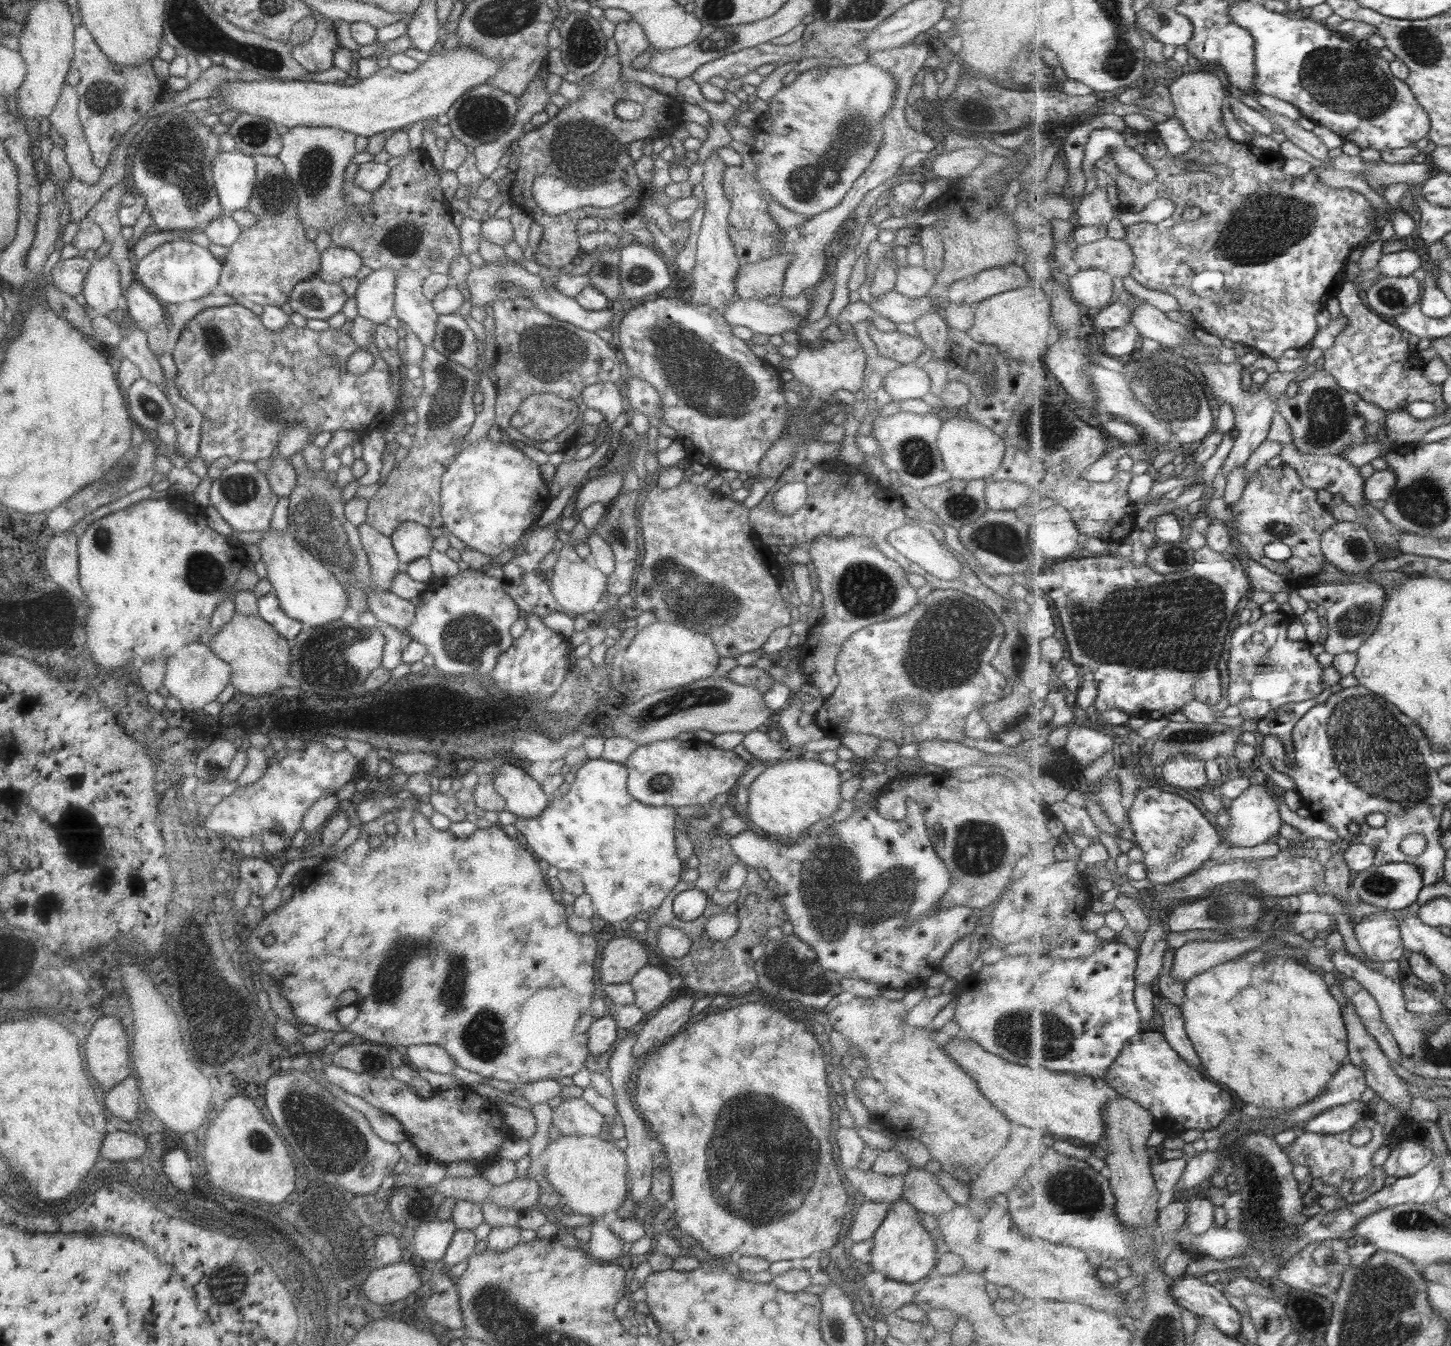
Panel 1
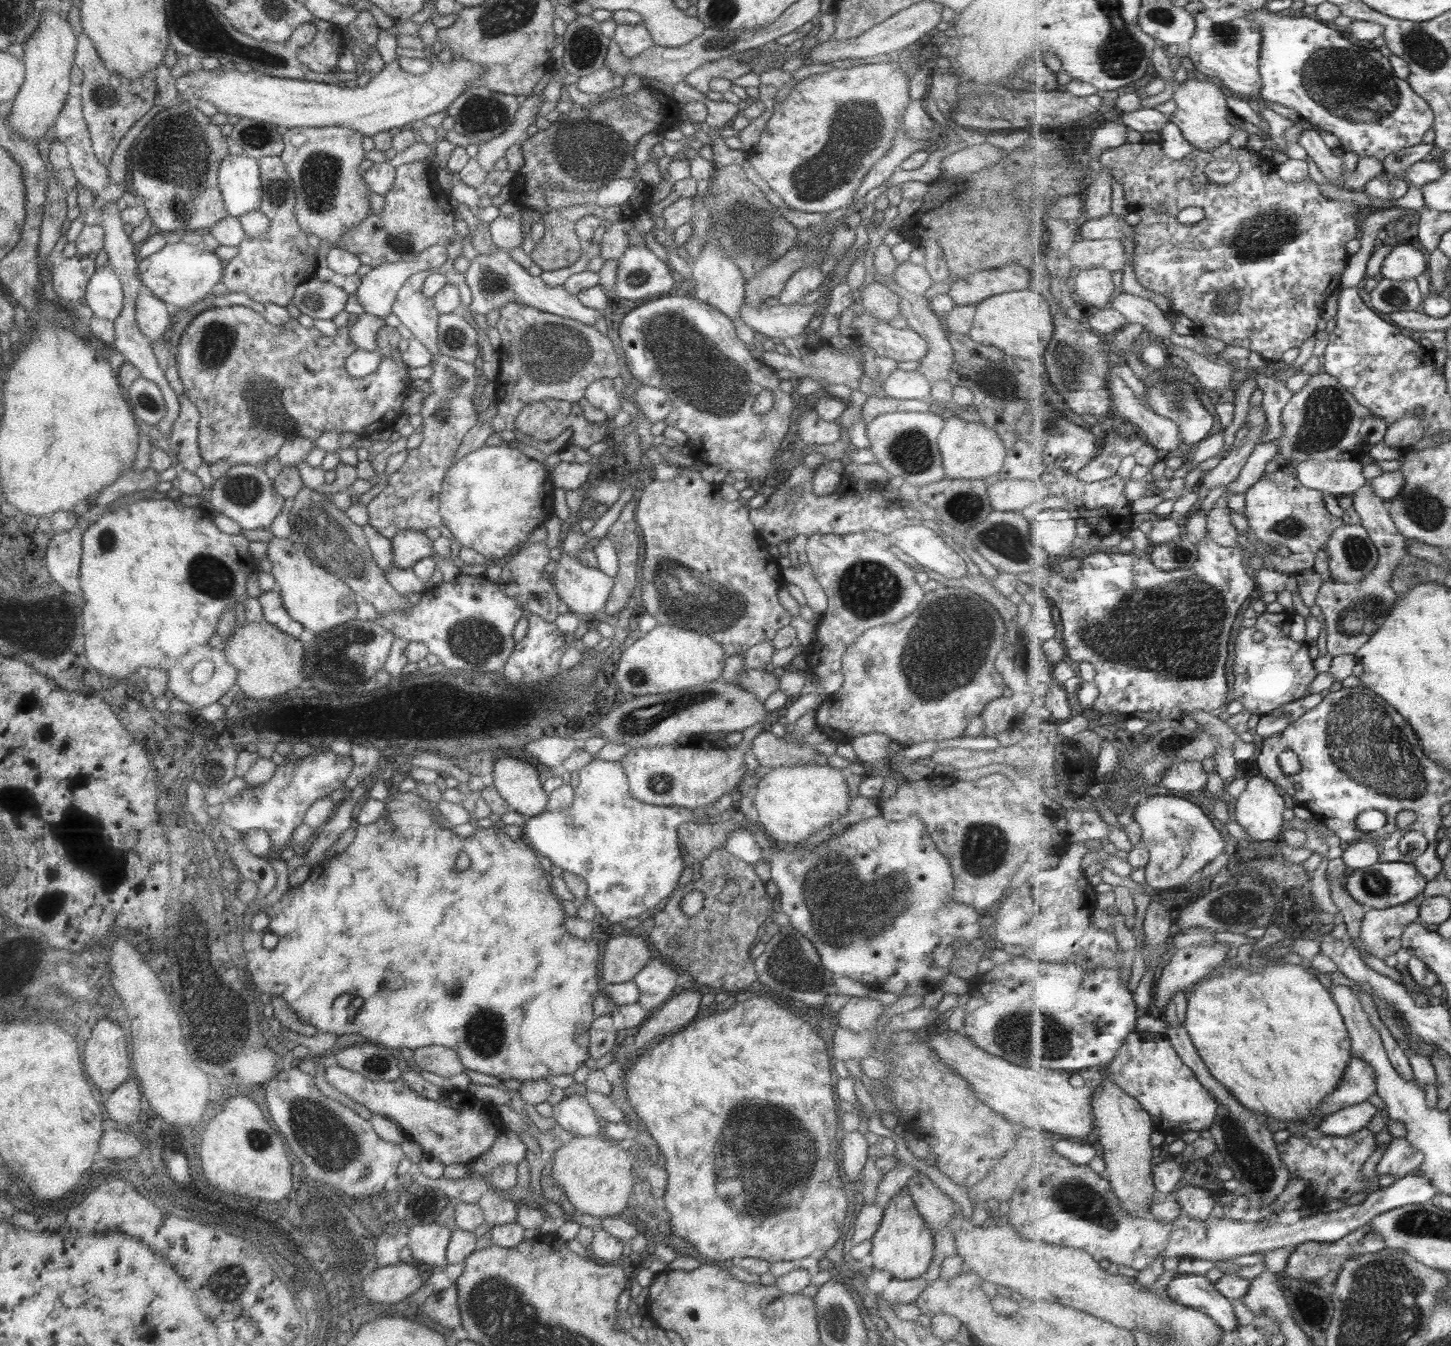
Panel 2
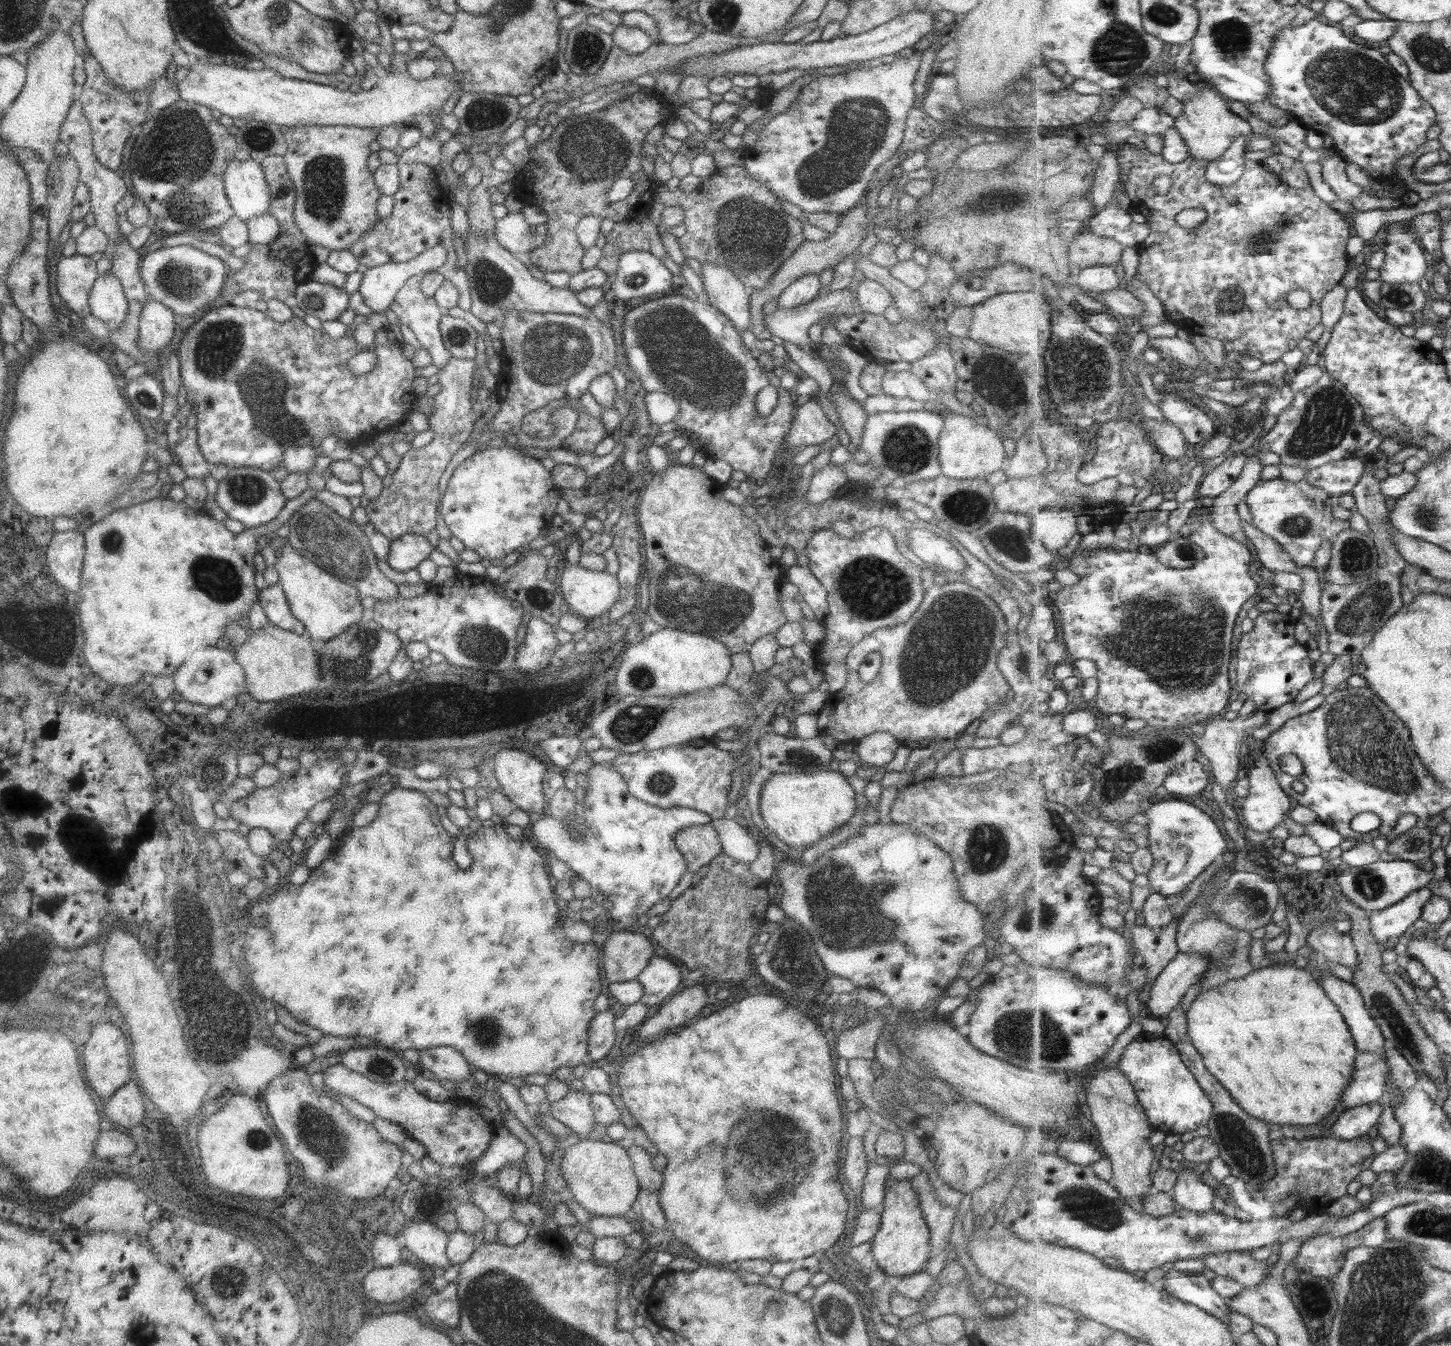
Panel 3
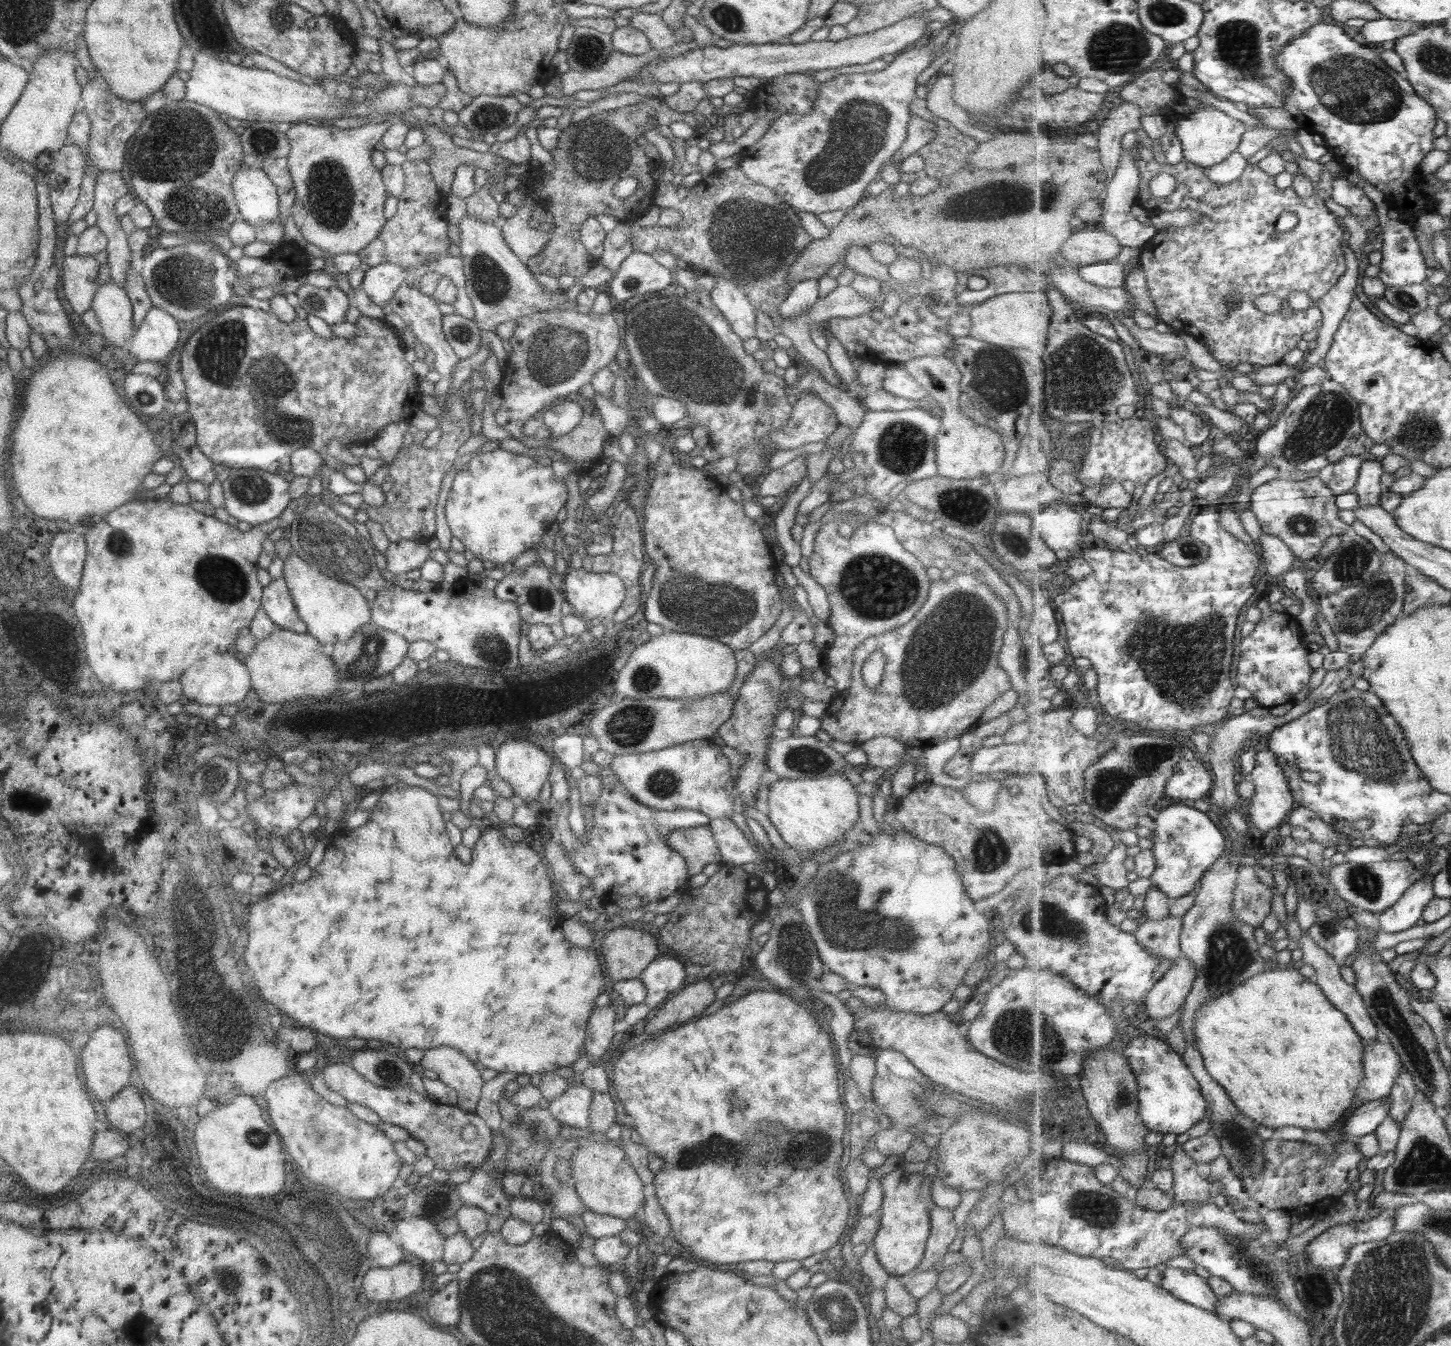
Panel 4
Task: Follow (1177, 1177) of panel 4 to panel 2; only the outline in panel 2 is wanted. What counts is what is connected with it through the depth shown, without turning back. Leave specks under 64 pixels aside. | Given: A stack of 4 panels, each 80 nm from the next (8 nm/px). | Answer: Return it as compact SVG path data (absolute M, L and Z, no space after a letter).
M1191 1184L1184 1185L1176 1191L1176 1199L1181 1203L1184 1213L1194 1219L1207 1220L1215 1208L1217 1197L1211 1190L1198 1188Z

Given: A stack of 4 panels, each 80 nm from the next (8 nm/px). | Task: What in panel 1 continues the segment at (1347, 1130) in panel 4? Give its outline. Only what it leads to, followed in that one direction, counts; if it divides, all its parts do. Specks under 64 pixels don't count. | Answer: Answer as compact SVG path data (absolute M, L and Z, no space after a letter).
M1355 1100L1318 1114L1313 1120L1305 1123L1305 1131L1320 1135L1341 1134L1357 1126L1357 1122L1367 1117L1367 1114L1367 1103Z

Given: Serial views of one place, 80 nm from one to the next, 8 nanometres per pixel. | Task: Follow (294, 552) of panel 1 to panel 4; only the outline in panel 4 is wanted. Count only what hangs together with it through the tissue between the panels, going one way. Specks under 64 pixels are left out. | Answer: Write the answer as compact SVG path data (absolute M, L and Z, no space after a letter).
M293 554L283 561L282 577L297 616L305 623L306 633L322 646L343 642L370 622L370 603L353 586L321 574Z

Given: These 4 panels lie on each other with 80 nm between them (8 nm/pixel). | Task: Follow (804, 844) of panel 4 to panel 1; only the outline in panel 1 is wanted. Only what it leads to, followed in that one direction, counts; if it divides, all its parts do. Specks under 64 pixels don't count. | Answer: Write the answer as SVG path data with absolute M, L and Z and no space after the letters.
M791 758L776 762L771 766L765 767L747 787L747 816L751 820L751 824L761 828L765 834L771 834L771 836L767 837L781 841L800 840L809 826L831 816L839 808L842 801L840 797L840 784L842 781L839 772L835 768L821 763L821 761Z

